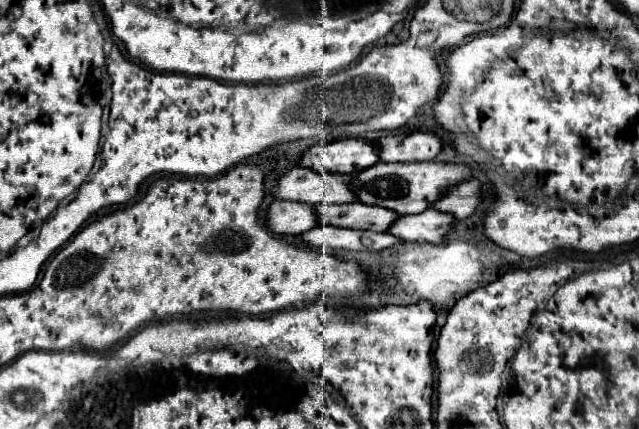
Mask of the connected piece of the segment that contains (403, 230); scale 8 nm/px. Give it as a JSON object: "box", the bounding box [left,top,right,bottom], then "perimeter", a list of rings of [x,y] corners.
{"box":[388,207,454,245],"perimeter":[[[430,207],[418,215],[398,217],[398,221],[394,221],[394,227],[388,233],[398,235],[402,241],[410,243],[444,245],[454,221],[454,215],[444,215],[442,211]]]}

